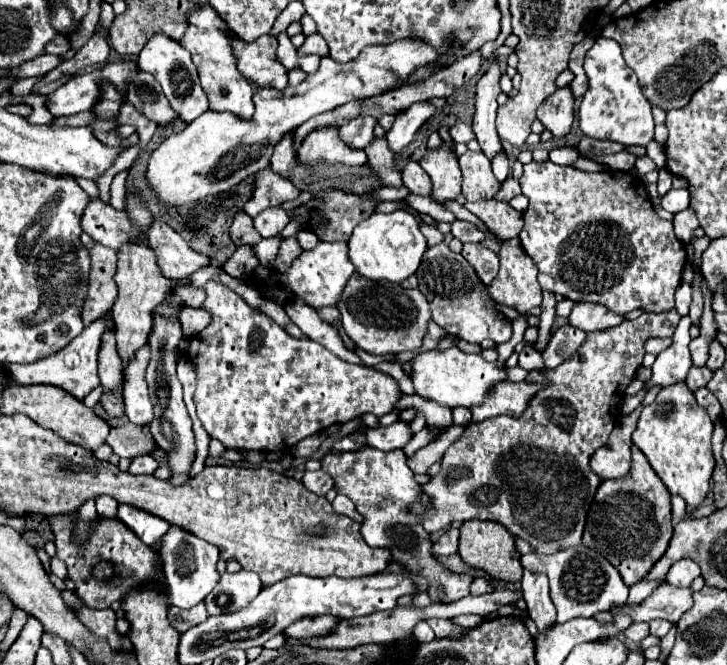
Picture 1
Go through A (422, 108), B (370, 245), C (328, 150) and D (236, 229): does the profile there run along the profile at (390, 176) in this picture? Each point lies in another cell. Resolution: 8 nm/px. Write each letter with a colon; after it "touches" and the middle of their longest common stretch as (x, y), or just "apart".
A: touches (388, 145)
B: apart
C: touches (366, 155)
D: apart

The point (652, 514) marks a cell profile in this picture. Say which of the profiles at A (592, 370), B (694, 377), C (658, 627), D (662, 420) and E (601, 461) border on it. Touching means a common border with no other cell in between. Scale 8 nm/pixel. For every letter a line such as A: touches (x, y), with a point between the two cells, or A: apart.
A: touches (588, 511)
B: apart
C: apart
D: touches (652, 467)
E: touches (628, 471)

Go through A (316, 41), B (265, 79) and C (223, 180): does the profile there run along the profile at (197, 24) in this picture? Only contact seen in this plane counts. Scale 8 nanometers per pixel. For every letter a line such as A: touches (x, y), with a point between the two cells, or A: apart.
A: apart
B: touches (237, 66)
C: touches (234, 113)

